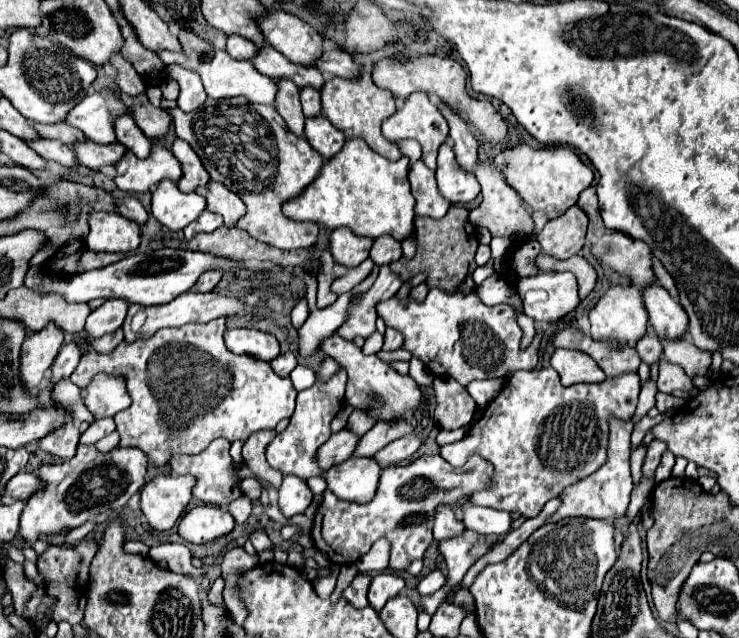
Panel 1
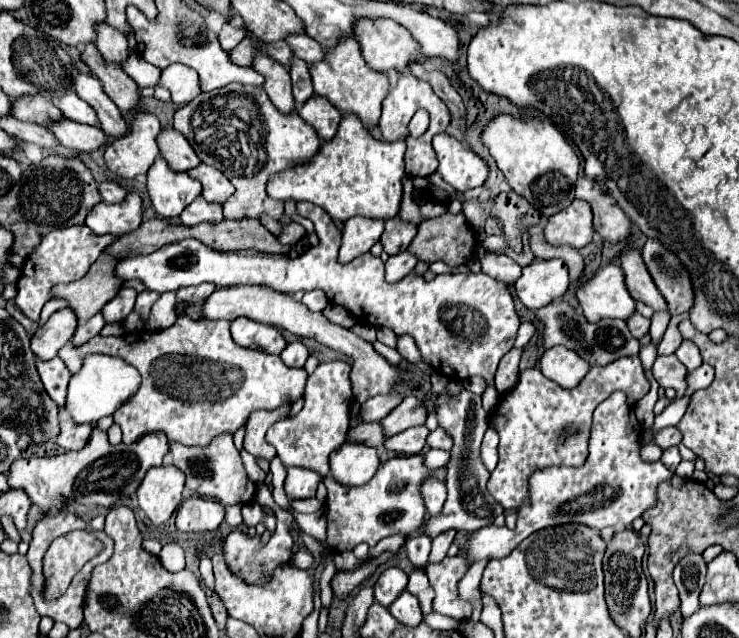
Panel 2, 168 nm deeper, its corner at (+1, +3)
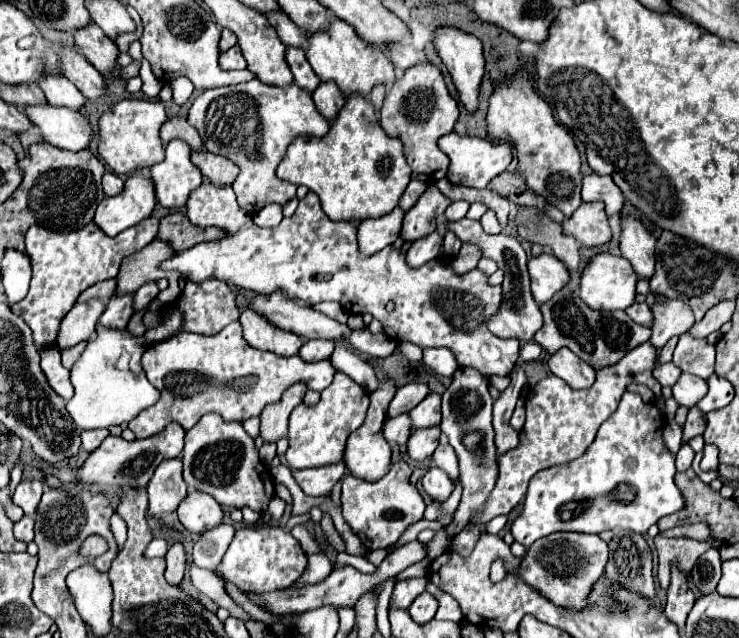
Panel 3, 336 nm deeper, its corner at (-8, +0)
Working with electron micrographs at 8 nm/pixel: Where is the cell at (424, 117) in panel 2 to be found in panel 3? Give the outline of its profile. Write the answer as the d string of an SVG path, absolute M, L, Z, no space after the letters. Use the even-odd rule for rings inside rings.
M351 95L323 139L299 137L291 143L277 167L277 177L295 185L305 185L317 193L329 219L363 221L383 217L399 205L411 181L411 167L407 165L403 143L387 137L373 105L361 95Z

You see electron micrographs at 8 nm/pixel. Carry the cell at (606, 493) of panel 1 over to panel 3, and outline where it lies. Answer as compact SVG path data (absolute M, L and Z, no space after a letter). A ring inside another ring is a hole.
M623 393L617 411L599 427L595 441L579 459L543 469L529 481L529 491L523 503L521 515L513 521L511 533L515 541L523 547L531 547L539 537L547 537L557 531L581 531L581 533L601 533L607 529L629 529L637 533L647 533L661 517L671 515L683 507L681 491L677 489L675 477L675 457L663 447L661 429L665 417L657 411L653 403L641 401L637 393Z

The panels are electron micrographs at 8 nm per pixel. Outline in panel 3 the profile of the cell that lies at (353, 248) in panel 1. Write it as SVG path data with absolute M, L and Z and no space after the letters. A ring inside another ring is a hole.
M395 207L391 215L385 215L383 219L365 219L359 225L359 255L361 257L371 257L377 251L385 249L391 245L401 231L401 221L403 221L403 211Z

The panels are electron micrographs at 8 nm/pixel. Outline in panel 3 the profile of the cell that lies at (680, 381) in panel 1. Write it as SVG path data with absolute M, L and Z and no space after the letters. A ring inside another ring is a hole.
M661 363L661 365L657 365L655 367L655 371L653 371L653 377L665 387L673 387L677 381L679 381L679 377L681 377L681 369L675 365L675 363Z

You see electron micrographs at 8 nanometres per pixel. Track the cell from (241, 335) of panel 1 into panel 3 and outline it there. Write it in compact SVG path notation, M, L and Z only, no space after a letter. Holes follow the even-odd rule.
M245 309L239 321L243 325L245 341L259 351L271 351L281 357L291 357L297 355L299 347L303 345L299 335L269 325L265 319L261 319L261 315L251 309Z

